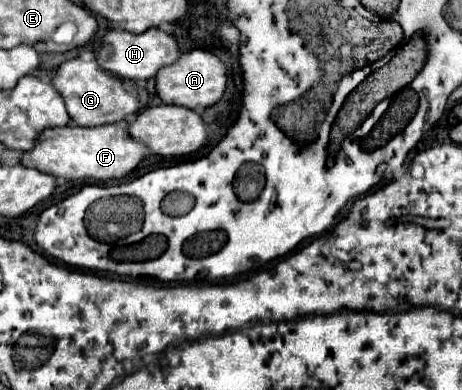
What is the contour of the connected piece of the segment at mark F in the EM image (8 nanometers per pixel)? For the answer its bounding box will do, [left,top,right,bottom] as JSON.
[21,124,149,180]

